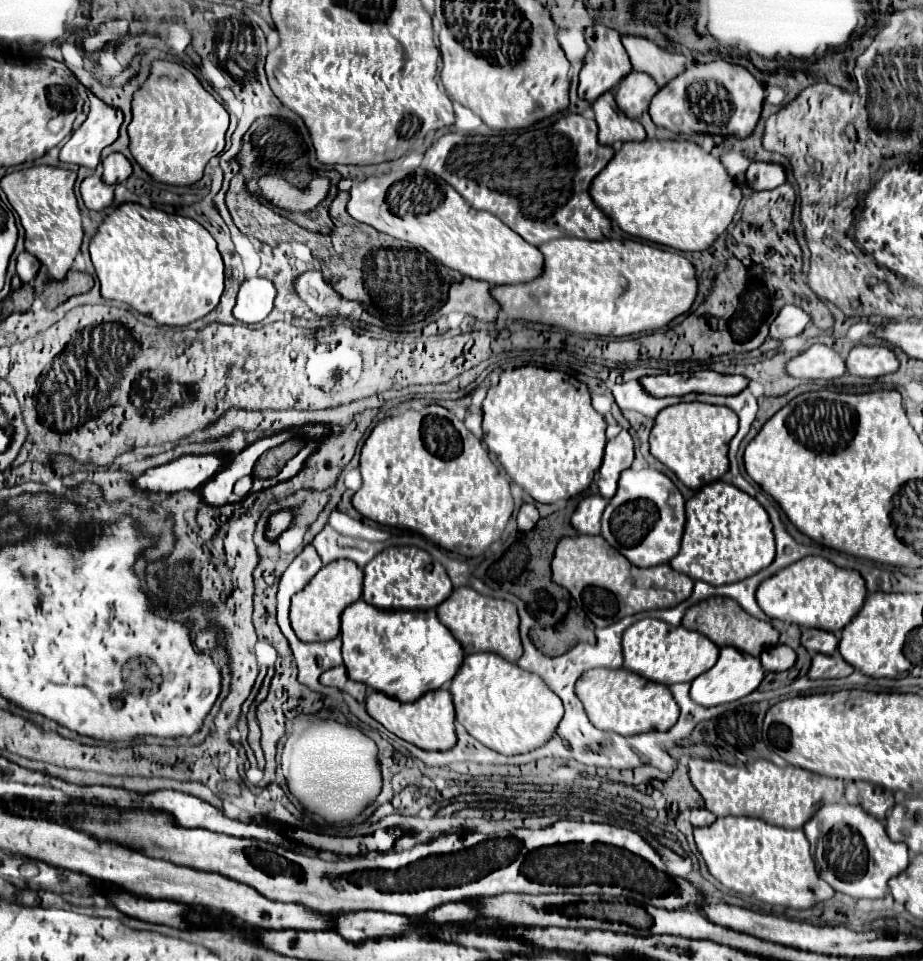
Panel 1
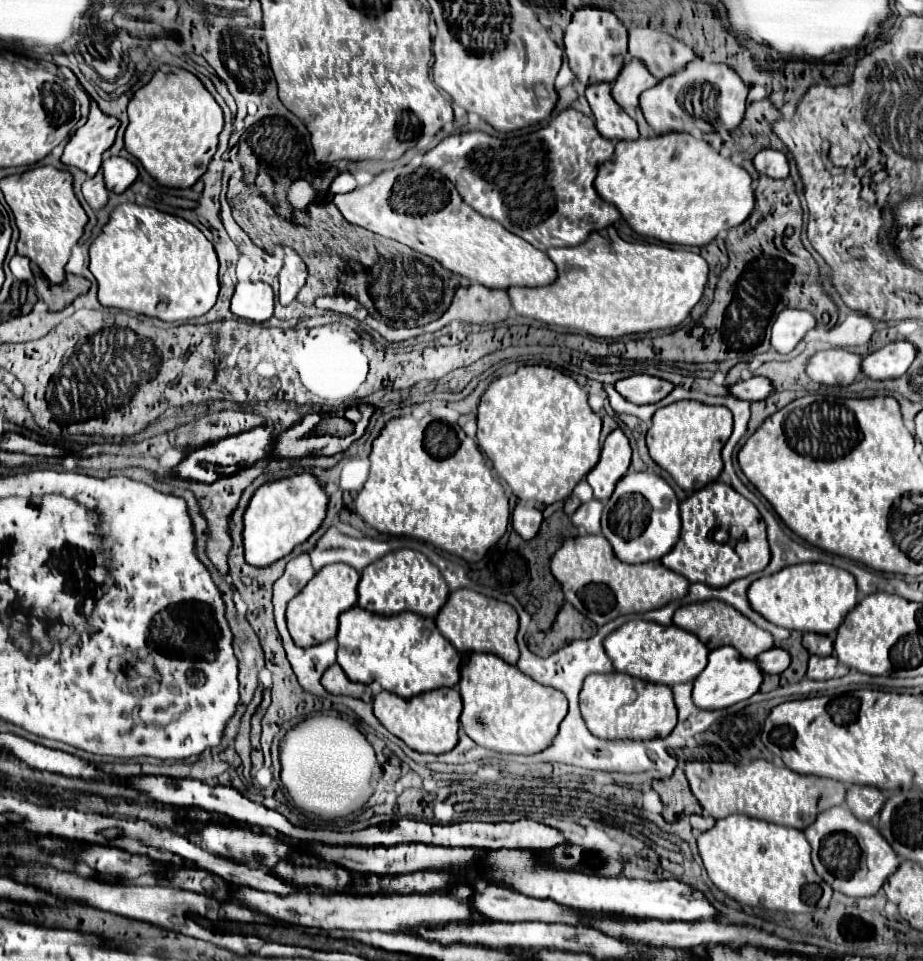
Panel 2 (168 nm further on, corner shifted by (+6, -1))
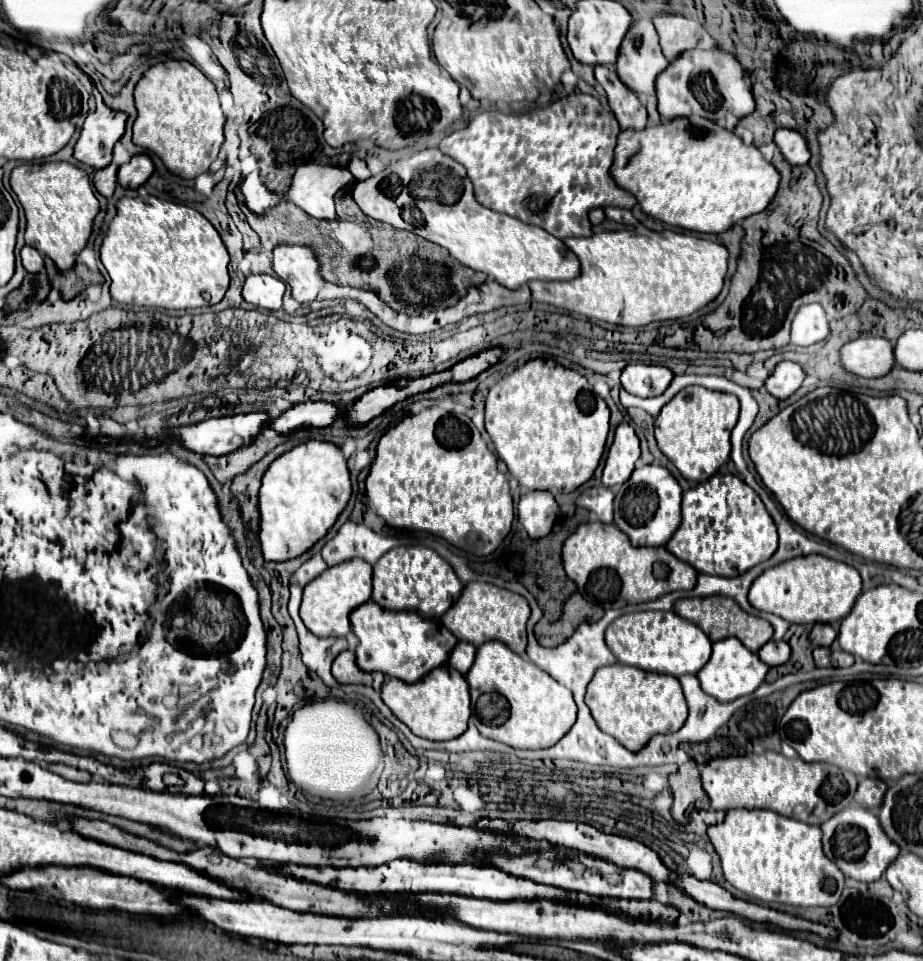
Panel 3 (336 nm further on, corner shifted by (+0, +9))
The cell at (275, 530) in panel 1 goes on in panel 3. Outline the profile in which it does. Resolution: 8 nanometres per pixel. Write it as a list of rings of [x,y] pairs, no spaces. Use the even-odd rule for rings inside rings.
[[[307,441],[277,457],[259,489],[259,543],[265,561],[287,561],[311,549],[337,521],[351,497],[347,461],[339,447]]]

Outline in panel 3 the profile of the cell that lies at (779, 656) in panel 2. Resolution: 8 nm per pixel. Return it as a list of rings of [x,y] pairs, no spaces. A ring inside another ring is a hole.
[[[769,641],[765,643],[759,653],[761,661],[765,661],[769,667],[775,667],[775,665],[783,665],[789,655],[791,655],[791,647],[785,643],[785,641]]]

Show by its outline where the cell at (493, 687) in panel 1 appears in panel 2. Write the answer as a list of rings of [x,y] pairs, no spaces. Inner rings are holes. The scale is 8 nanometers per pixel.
[[[471,653],[461,667],[461,699],[463,699],[463,713],[461,713],[461,727],[467,735],[481,747],[499,753],[521,753],[531,755],[543,751],[547,745],[553,743],[555,735],[559,733],[559,723],[567,715],[567,699],[553,687],[545,687],[517,667],[505,663],[493,653]]]

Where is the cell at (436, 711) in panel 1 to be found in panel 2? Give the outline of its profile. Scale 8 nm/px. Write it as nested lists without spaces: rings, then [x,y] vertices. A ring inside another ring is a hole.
[[[453,687],[427,691],[425,695],[417,695],[413,699],[401,699],[395,693],[381,691],[373,697],[373,711],[387,731],[419,753],[447,753],[457,745],[461,695]]]

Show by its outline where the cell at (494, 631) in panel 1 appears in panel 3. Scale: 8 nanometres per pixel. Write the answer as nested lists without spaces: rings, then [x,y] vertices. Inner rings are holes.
[[[481,581],[467,583],[463,587],[463,593],[457,599],[457,603],[441,617],[443,625],[447,629],[451,629],[451,633],[459,641],[467,641],[467,643],[479,647],[485,641],[497,639],[521,657],[525,657],[525,647],[527,647],[527,633],[525,633],[527,619],[529,619],[529,605],[527,605],[525,597],[521,597],[513,591],[495,587],[491,583],[481,583]]]

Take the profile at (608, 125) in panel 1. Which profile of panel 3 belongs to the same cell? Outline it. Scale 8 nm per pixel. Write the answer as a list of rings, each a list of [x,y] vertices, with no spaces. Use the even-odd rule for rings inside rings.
[[[597,65],[595,79],[605,89],[609,107],[621,129],[643,129],[647,123],[647,109],[639,103],[637,95],[619,81],[615,69]]]

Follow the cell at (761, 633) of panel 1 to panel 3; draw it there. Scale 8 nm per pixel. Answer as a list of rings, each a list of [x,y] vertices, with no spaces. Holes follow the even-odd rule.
[[[709,595],[709,597],[689,597],[689,599],[679,599],[675,603],[673,609],[677,615],[681,615],[683,619],[689,619],[691,623],[695,623],[697,627],[701,627],[705,631],[705,635],[711,641],[719,641],[725,637],[737,637],[749,651],[759,651],[761,645],[765,645],[771,637],[773,637],[773,627],[769,625],[769,621],[749,615],[745,613],[737,601],[733,601],[731,597],[723,597],[723,595]]]

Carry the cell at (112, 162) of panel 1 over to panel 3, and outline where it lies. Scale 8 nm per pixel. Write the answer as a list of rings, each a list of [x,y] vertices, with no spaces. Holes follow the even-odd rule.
[[[133,155],[129,163],[119,165],[117,183],[125,189],[137,189],[153,173],[153,161],[147,155]]]

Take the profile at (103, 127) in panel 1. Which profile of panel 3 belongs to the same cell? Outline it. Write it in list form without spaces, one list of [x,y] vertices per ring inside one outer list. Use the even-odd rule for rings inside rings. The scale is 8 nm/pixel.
[[[99,101],[97,109],[87,115],[81,135],[75,143],[75,159],[95,169],[109,165],[113,145],[125,131],[125,121],[127,115],[123,111],[113,111]]]

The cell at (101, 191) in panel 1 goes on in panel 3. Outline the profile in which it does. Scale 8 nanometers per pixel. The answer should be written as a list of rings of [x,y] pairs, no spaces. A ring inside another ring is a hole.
[[[111,163],[111,165],[107,165],[107,167],[103,167],[101,171],[97,171],[95,173],[95,177],[93,177],[93,185],[95,185],[95,189],[103,195],[103,197],[111,197],[113,195],[113,191],[115,191],[115,173],[117,173],[117,163]]]

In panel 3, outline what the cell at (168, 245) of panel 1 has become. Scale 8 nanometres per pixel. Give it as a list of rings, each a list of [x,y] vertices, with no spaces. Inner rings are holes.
[[[123,197],[117,203],[117,215],[109,223],[109,231],[101,245],[101,263],[111,277],[111,297],[117,303],[133,303],[141,307],[163,309],[197,309],[215,305],[229,287],[229,253],[215,227],[195,209],[157,197]]]

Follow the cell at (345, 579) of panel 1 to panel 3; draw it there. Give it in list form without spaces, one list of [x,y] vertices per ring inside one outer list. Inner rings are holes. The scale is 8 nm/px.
[[[349,559],[335,567],[325,569],[303,589],[299,615],[305,627],[317,637],[345,637],[351,631],[349,613],[371,599],[371,565],[365,559]]]

